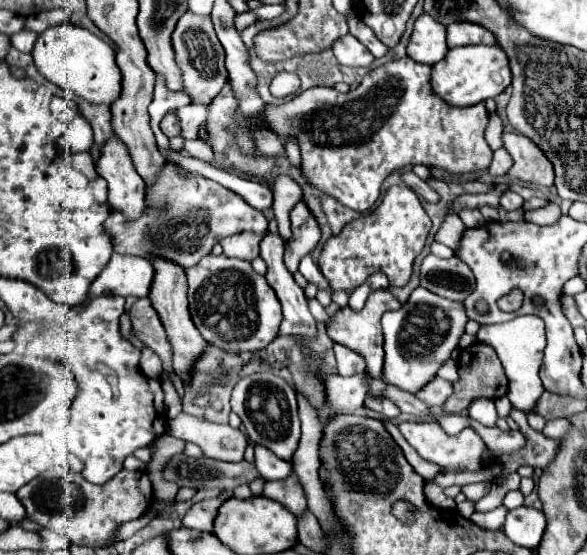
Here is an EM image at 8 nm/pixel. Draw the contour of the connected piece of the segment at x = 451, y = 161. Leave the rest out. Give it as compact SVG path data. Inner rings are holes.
M403 57L403 59L397 59L397 61L391 61L391 63L385 63L377 69L373 69L357 89L349 91L349 93L339 93L337 89L333 87L311 87L307 91L303 91L301 95L297 95L295 99L291 99L289 103L281 105L281 107L267 107L265 113L263 113L267 125L281 137L297 137L299 139L299 147L301 147L301 159L303 159L303 173L305 177L309 179L309 183L313 183L319 191L335 197L339 203L343 203L345 207L353 209L353 211L367 211L379 197L379 189L381 189L381 183L383 179L395 171L395 169L401 169L401 167L407 167L407 165L433 165L433 167L439 167L439 169L445 169L449 173L469 173L469 171L479 171L479 169L487 169L489 163L491 163L491 157L493 157L493 151L489 149L489 145L485 143L485 127L487 127L487 121L489 121L489 113L485 109L485 103L477 103L477 105L469 105L469 107L453 107L453 105L447 105L445 101L441 101L433 89L431 89L431 67L429 65L423 65L423 63L417 63L413 61L411 57Z

